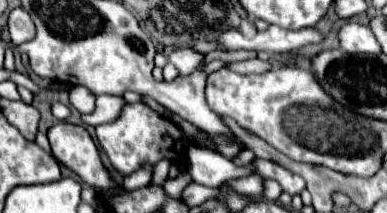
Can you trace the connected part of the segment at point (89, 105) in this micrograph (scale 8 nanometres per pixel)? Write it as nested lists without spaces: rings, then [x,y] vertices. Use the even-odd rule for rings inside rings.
[[[83,86],[71,88],[69,98],[71,98],[71,106],[75,110],[79,110],[83,116],[91,114],[95,110],[95,98],[93,98],[93,94],[87,88],[83,88]]]

